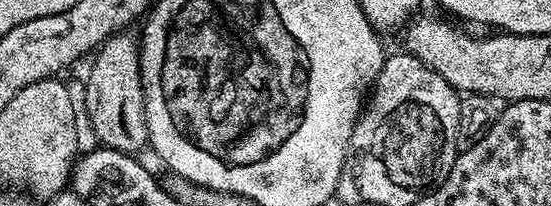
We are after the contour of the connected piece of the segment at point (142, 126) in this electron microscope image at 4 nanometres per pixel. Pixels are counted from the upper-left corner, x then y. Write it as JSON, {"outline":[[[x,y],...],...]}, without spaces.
{"outline":[[[129,32],[115,33],[99,45],[87,76],[87,89],[81,96],[81,108],[87,111],[87,120],[95,131],[100,145],[116,148],[119,152],[139,154],[148,147],[145,106],[143,105],[143,83],[139,65],[140,41]]]}

